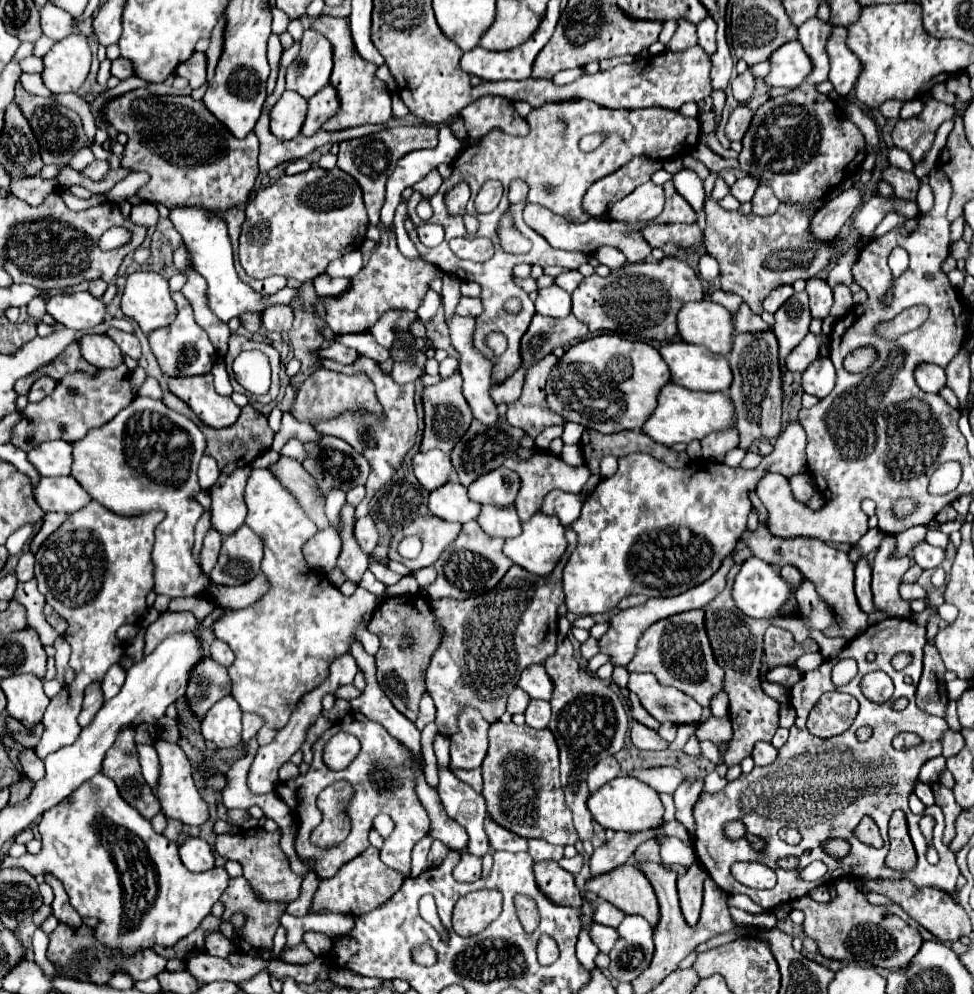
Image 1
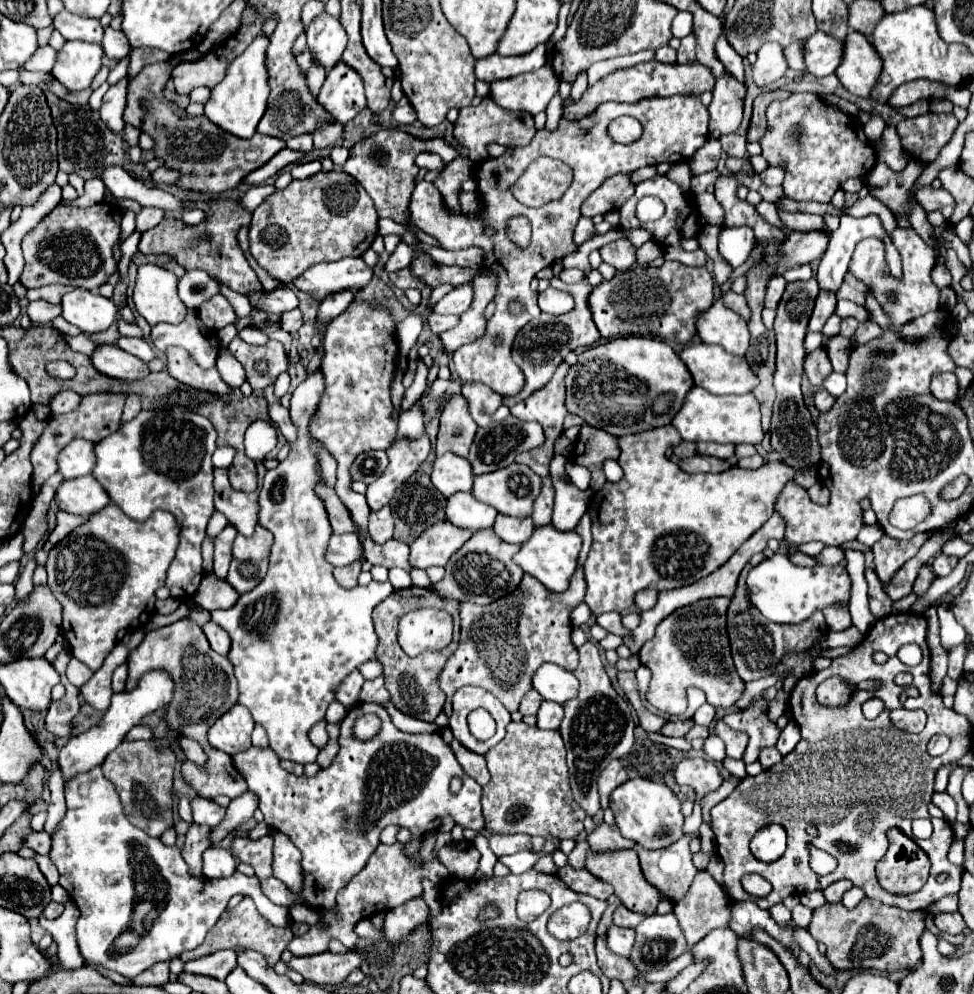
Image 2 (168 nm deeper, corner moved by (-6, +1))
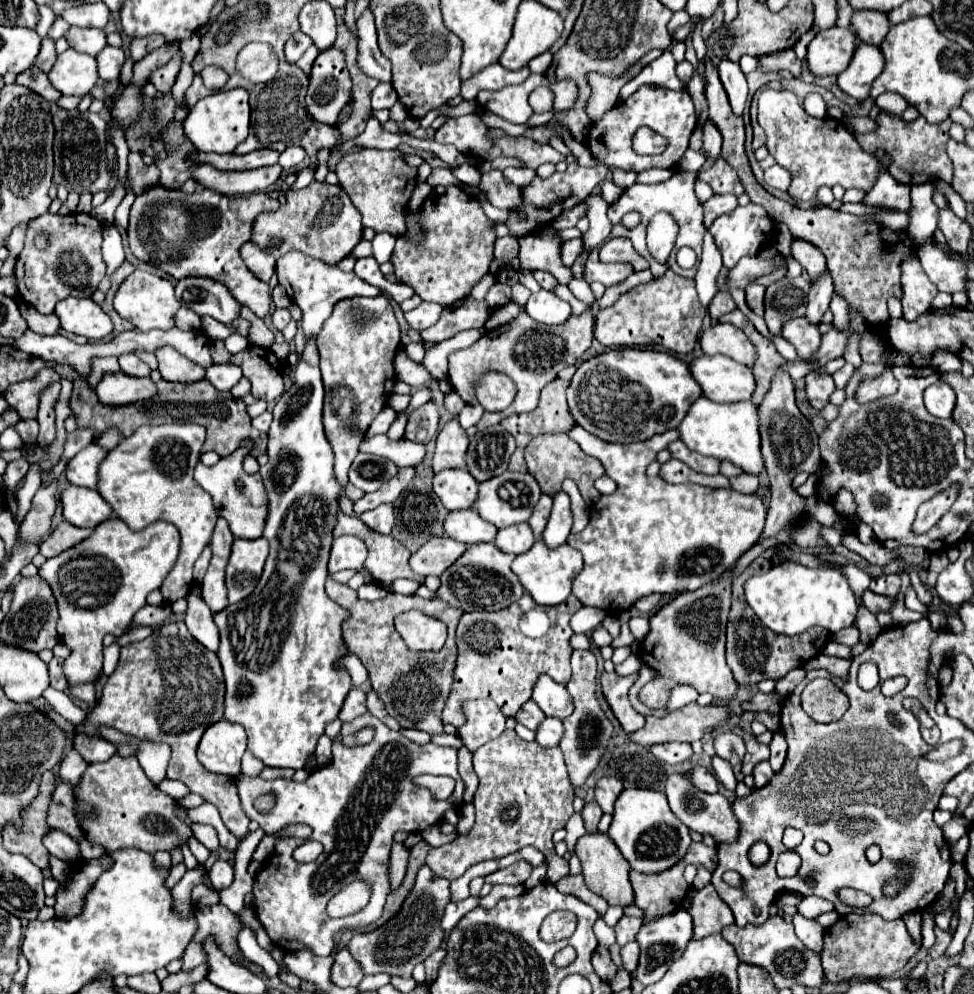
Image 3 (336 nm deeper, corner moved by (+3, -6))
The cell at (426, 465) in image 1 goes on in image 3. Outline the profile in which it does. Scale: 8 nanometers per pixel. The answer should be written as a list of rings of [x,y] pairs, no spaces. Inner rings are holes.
[[[465,468],[435,474],[433,490],[449,512],[473,508],[477,500],[477,480]]]

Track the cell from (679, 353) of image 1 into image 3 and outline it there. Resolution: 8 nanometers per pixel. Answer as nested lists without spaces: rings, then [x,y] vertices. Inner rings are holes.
[[[701,356],[691,366],[693,378],[703,388],[703,396],[713,402],[741,402],[755,392],[753,372],[727,356]]]

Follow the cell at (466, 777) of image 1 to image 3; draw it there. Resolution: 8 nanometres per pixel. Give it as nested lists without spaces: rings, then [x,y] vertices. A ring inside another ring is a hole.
[[[459,748],[459,774],[465,782],[465,794],[463,794],[463,800],[465,802],[471,802],[473,800],[473,794],[477,790],[477,774],[473,770],[473,764],[471,764],[471,752],[467,748]]]

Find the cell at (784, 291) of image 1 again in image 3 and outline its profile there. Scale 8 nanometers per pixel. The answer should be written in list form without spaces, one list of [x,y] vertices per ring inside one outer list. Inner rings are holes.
[[[749,284],[745,288],[745,300],[747,300],[747,306],[757,314],[757,316],[763,316],[763,296],[765,296],[765,286],[759,286],[759,284]]]

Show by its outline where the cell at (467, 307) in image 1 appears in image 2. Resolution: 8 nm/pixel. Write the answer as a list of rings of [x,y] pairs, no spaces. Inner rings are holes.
[[[460,285],[456,287],[452,293],[448,293],[444,299],[440,299],[434,307],[436,313],[440,315],[462,315],[470,309],[472,305],[472,297],[474,297],[474,291],[472,291],[472,285]]]

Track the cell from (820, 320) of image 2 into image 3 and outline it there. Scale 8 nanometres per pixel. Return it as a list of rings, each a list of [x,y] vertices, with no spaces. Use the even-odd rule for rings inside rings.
[[[793,318],[787,324],[783,324],[781,336],[795,346],[797,356],[801,360],[811,364],[811,360],[815,358],[815,354],[819,350],[819,344],[821,344],[821,334],[815,324],[809,324],[803,318]]]

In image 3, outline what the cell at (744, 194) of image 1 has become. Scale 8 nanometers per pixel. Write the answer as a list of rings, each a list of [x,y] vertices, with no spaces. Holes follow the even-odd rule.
[[[775,164],[769,170],[765,170],[765,182],[777,190],[787,192],[787,188],[791,186],[791,172],[787,172],[783,166]]]

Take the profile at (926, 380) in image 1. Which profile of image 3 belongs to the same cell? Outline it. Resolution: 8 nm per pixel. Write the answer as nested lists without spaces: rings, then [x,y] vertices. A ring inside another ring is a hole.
[[[943,380],[931,384],[925,390],[925,406],[929,410],[929,414],[937,416],[937,418],[951,418],[953,408],[955,408],[955,392],[949,384],[945,384]]]

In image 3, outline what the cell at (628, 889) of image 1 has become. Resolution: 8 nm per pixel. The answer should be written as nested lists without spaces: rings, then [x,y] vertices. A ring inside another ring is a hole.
[[[593,832],[593,834],[581,836],[575,844],[575,854],[581,860],[583,878],[591,892],[605,898],[611,906],[627,906],[633,902],[633,888],[629,882],[631,868],[629,868],[627,860],[623,860],[623,854],[619,852],[619,848],[615,848],[615,842],[607,834]]]

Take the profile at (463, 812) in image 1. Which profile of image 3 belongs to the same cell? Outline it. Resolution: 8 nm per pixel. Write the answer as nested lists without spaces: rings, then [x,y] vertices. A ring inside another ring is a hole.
[[[363,714],[355,718],[349,724],[343,724],[341,734],[357,734],[363,728],[373,728],[375,736],[369,744],[357,744],[357,746],[343,746],[341,740],[337,738],[333,742],[333,758],[327,766],[315,768],[309,778],[303,784],[297,784],[293,780],[261,780],[259,776],[237,776],[237,788],[243,812],[257,820],[259,826],[265,830],[266,834],[276,836],[275,852],[269,856],[269,860],[263,864],[263,868],[255,874],[255,914],[259,922],[263,924],[267,936],[285,952],[299,952],[299,950],[309,950],[315,956],[329,956],[333,948],[333,934],[339,930],[345,922],[361,922],[361,928],[375,924],[381,918],[385,898],[389,894],[389,884],[387,884],[387,860],[389,860],[389,850],[393,844],[393,834],[397,830],[407,830],[407,832],[421,832],[427,826],[435,824],[437,820],[443,822],[445,812],[455,806],[459,808],[463,804],[463,780],[457,774],[457,748],[449,746],[435,746],[433,742],[425,746],[417,746],[409,738],[405,738],[401,732],[389,730],[381,720],[377,720],[373,714]],[[417,774],[445,774],[451,776],[457,784],[453,794],[447,800],[435,800],[427,790],[413,790],[411,778]],[[273,790],[276,793],[276,803],[273,812],[269,814],[259,814],[253,808],[253,802],[257,796],[270,794]],[[301,823],[313,828],[311,838],[321,842],[325,846],[323,854],[309,864],[297,864],[293,860],[293,850],[303,842],[299,838],[277,837],[287,824]],[[353,880],[363,880],[371,888],[371,898],[365,908],[355,912],[353,916],[345,918],[329,918],[325,912],[327,902],[349,882]]]

